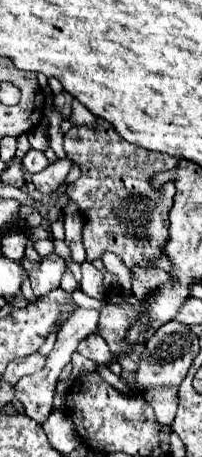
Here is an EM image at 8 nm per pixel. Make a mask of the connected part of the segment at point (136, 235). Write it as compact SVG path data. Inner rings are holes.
M98 119L92 125L72 127L64 133L66 157L80 165L82 175L66 187L72 201L78 203L80 211L86 215L82 243L86 247L86 259L100 259L104 251L112 251L124 259L132 269L134 265L148 265L148 261L158 255L168 233L168 211L172 207L172 197L176 193L174 181L168 181L160 193L150 187L150 177L158 171L176 167L178 159L146 151L124 141L110 123ZM138 199L140 207L122 207L126 201Z

